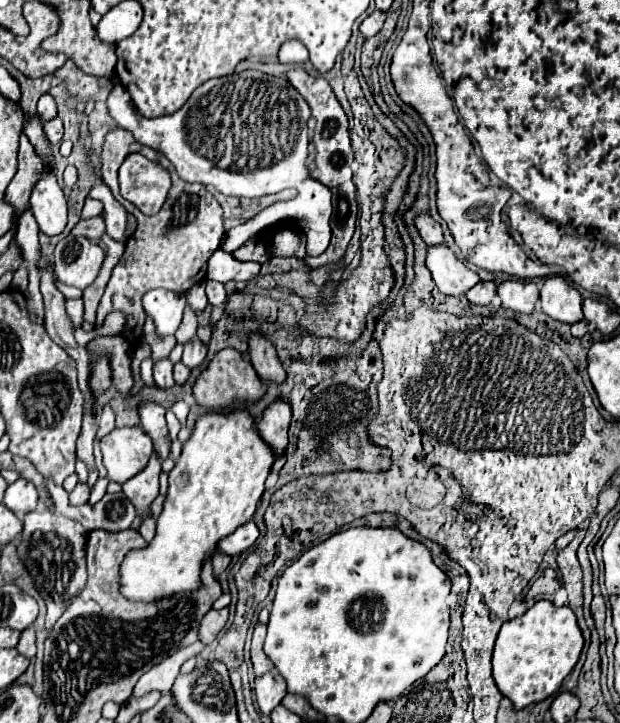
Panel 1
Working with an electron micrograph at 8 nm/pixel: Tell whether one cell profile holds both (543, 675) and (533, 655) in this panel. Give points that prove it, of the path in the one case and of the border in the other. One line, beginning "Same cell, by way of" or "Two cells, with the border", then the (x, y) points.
Same cell, by way of (537, 667)

